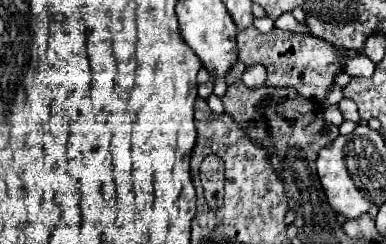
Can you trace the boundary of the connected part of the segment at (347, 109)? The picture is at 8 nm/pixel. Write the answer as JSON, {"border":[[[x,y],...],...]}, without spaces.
{"border":[[[344,98],[344,100],[342,100],[338,106],[340,106],[340,110],[342,110],[342,114],[344,114],[344,118],[346,118],[346,120],[352,120],[354,124],[358,124],[358,122],[360,122],[358,108],[356,108],[356,104],[354,104],[352,100]]]}

